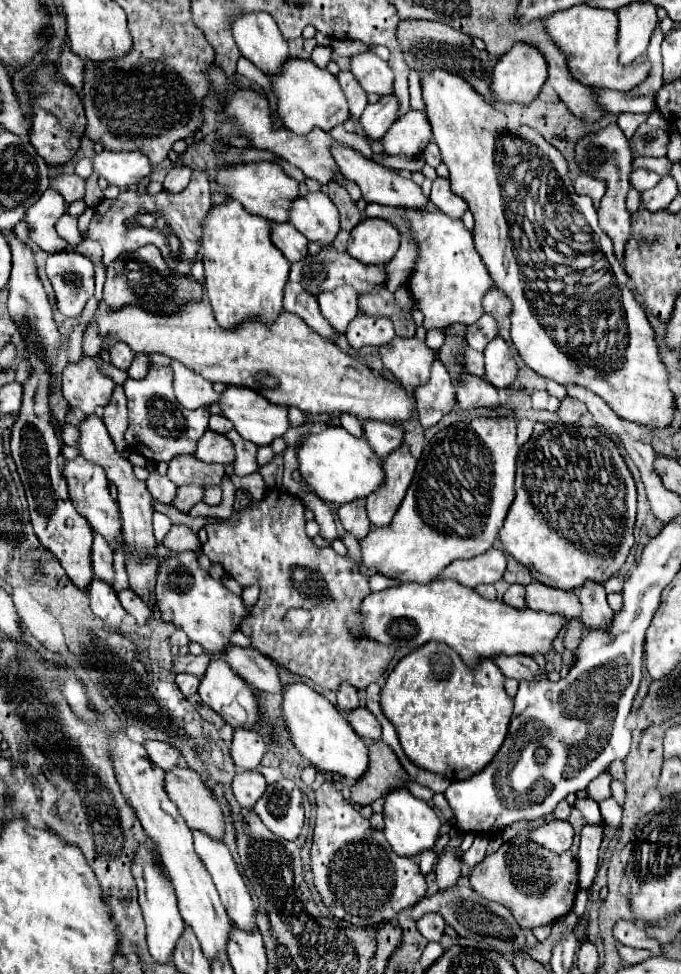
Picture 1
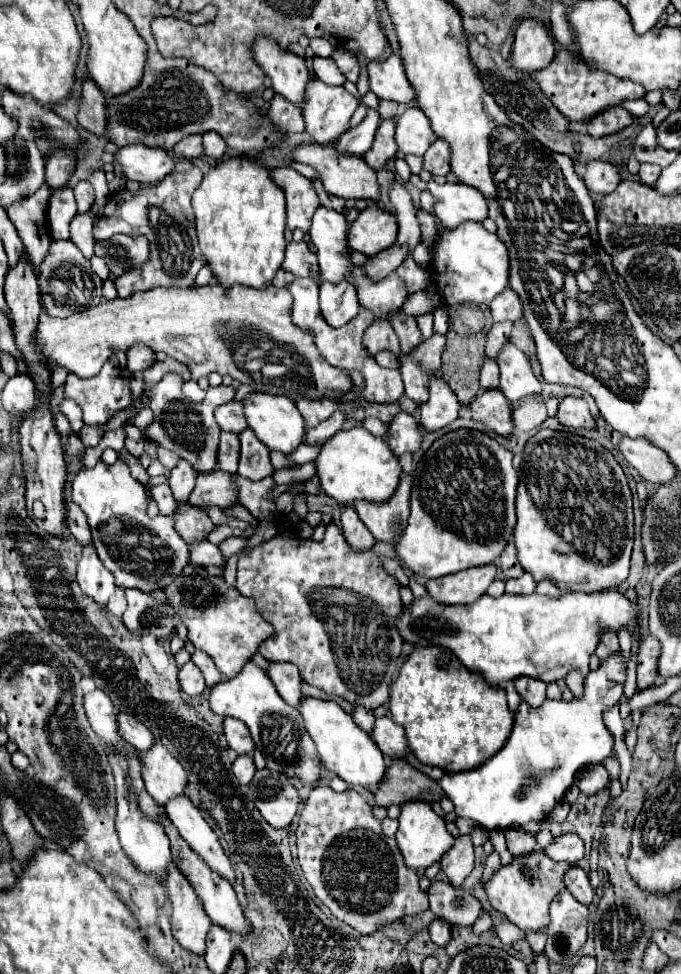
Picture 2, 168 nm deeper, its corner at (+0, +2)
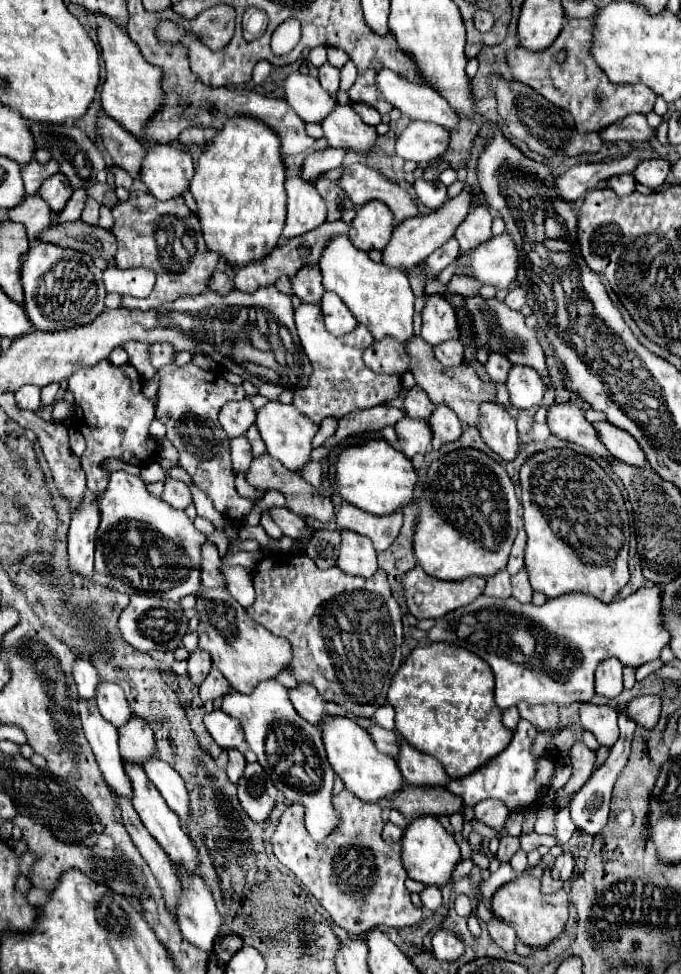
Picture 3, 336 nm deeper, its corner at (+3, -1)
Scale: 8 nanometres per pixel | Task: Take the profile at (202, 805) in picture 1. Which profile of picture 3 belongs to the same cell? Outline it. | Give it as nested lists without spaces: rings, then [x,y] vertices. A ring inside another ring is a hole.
[[[135,715],[135,719],[131,719],[123,731],[119,731],[119,749],[123,761],[143,767],[147,759],[157,755],[157,741],[151,727],[147,727],[147,723]]]

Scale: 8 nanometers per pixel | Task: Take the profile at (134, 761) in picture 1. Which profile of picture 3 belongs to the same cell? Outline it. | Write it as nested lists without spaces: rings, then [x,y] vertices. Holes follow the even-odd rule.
[[[77,659],[77,663],[73,665],[73,677],[79,689],[79,697],[85,701],[95,701],[95,693],[97,693],[97,671],[91,667],[91,663],[87,663],[85,659]]]

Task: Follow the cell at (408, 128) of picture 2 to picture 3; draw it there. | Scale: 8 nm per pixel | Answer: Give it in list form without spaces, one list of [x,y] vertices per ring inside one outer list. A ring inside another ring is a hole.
[[[411,121],[405,131],[397,137],[395,153],[405,161],[425,163],[447,149],[449,133],[435,123],[425,121]]]

